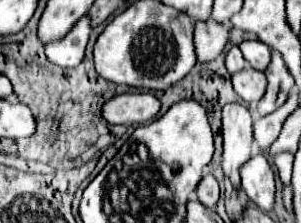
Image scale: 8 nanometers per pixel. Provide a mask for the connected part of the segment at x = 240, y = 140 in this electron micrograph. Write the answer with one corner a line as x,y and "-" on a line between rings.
241,104
223,108
223,172
235,190
241,190
239,168
251,158
253,118

